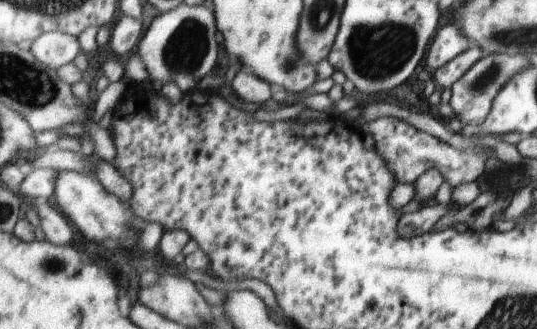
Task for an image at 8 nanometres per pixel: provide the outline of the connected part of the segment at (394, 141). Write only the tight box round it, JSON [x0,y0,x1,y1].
[361,116,492,188]

